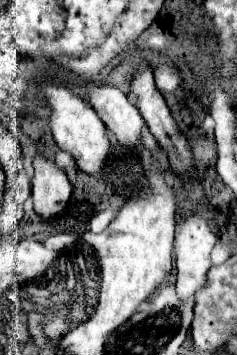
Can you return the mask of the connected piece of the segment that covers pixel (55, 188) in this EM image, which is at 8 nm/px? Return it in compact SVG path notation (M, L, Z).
M36 156L34 180L32 180L34 212L44 220L50 220L66 208L70 194L72 194L72 186L66 174L58 170L52 160Z

